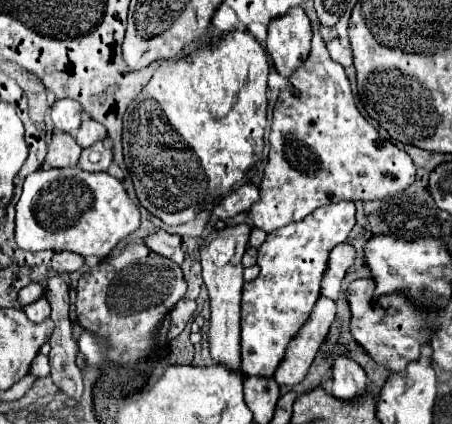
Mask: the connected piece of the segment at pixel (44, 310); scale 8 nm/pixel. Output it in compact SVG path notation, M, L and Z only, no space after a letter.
M39 298L39 302L33 302L31 306L25 308L25 314L31 322L43 322L49 318L49 312L51 312L51 306L47 302L47 298Z

